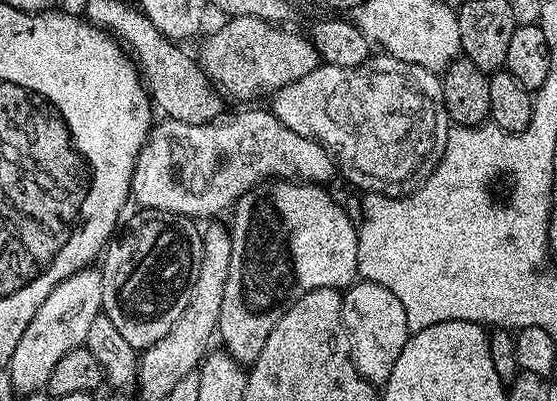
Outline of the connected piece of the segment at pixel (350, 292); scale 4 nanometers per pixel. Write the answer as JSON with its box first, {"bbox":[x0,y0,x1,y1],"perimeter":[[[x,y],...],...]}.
{"bbox":[342,282,410,385],"perimeter":[[[353,282],[342,295],[342,321],[352,346],[352,360],[358,373],[373,385],[383,385],[394,370],[410,334],[402,301],[377,283]]]}

